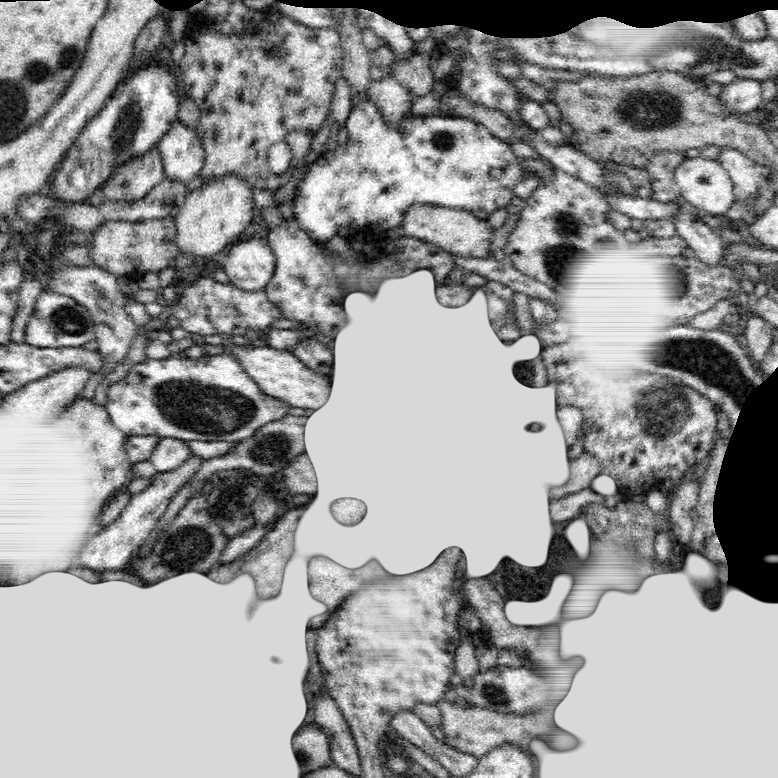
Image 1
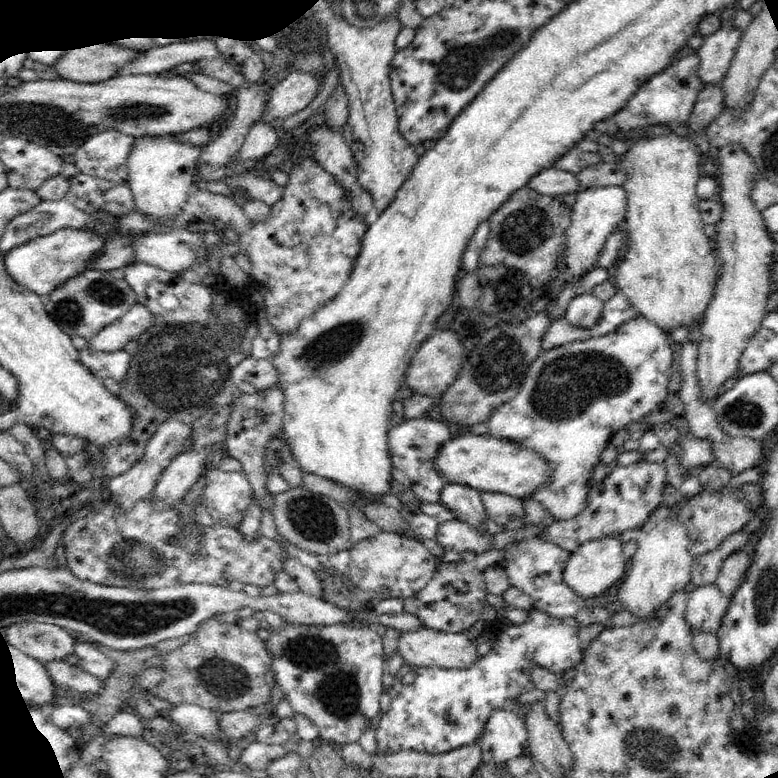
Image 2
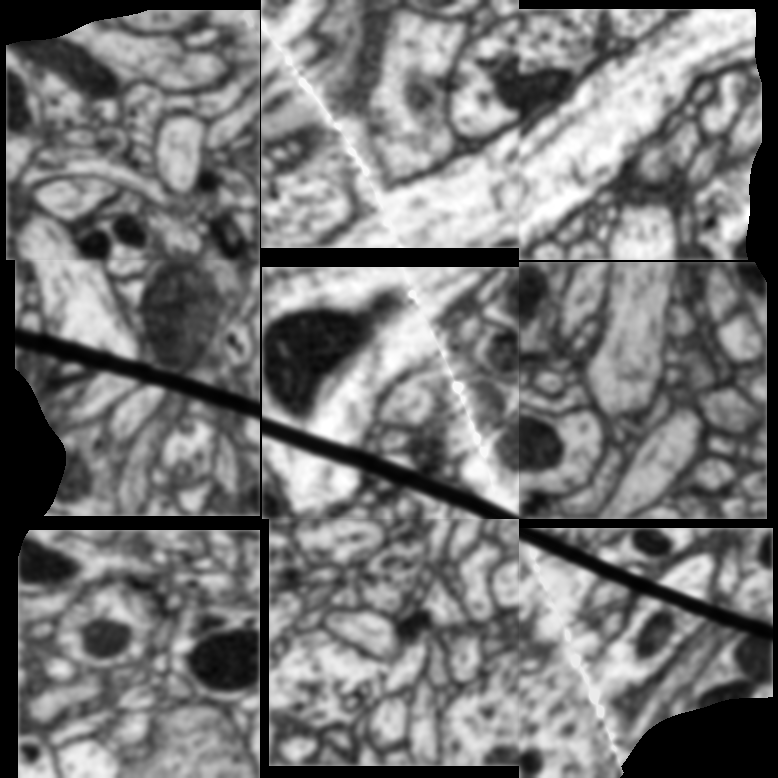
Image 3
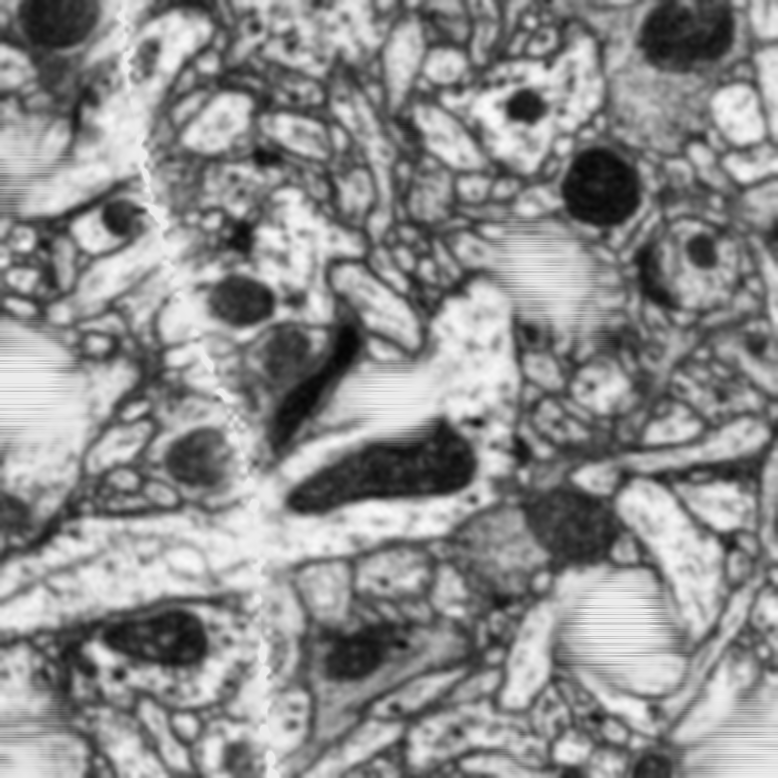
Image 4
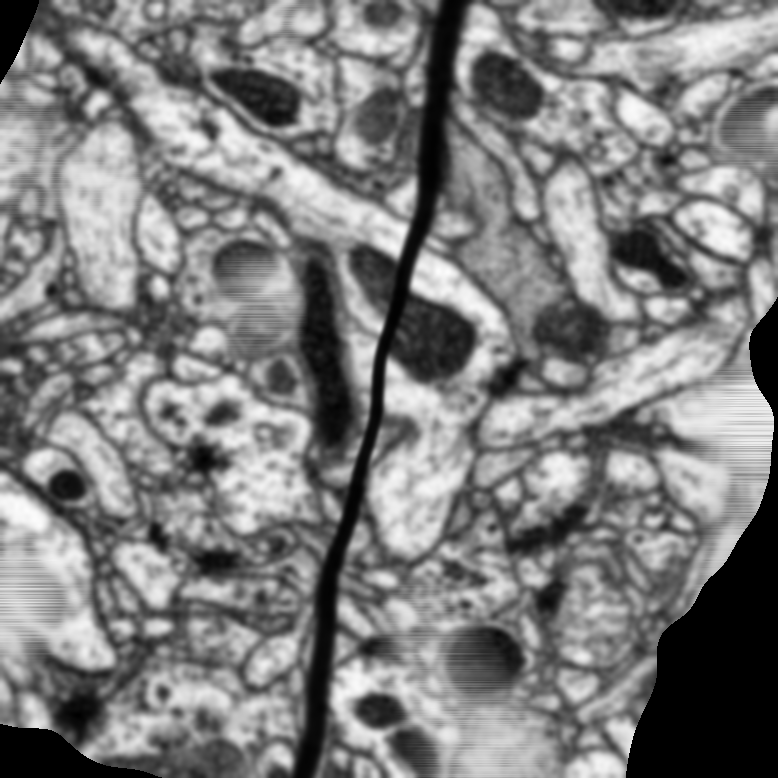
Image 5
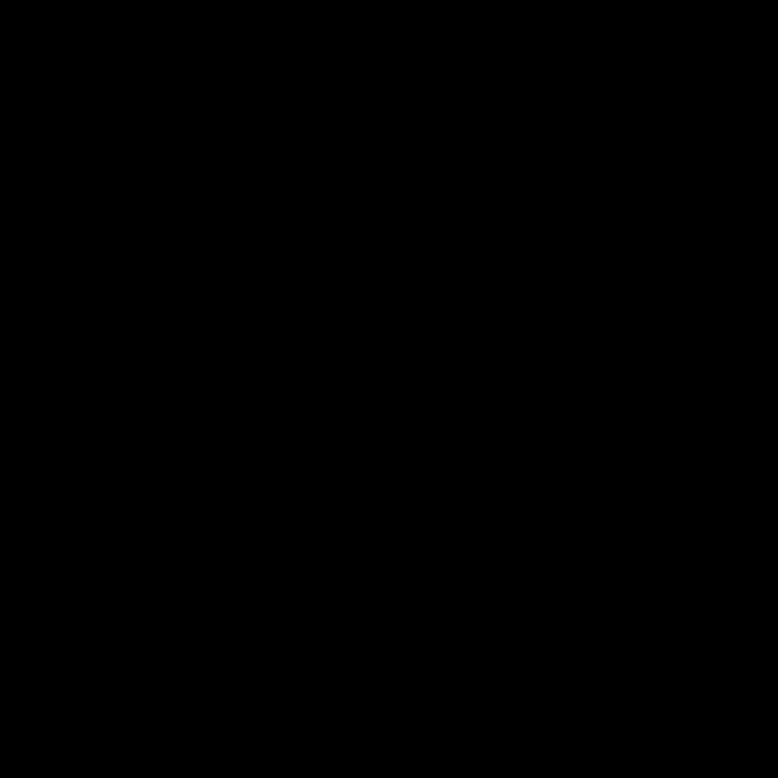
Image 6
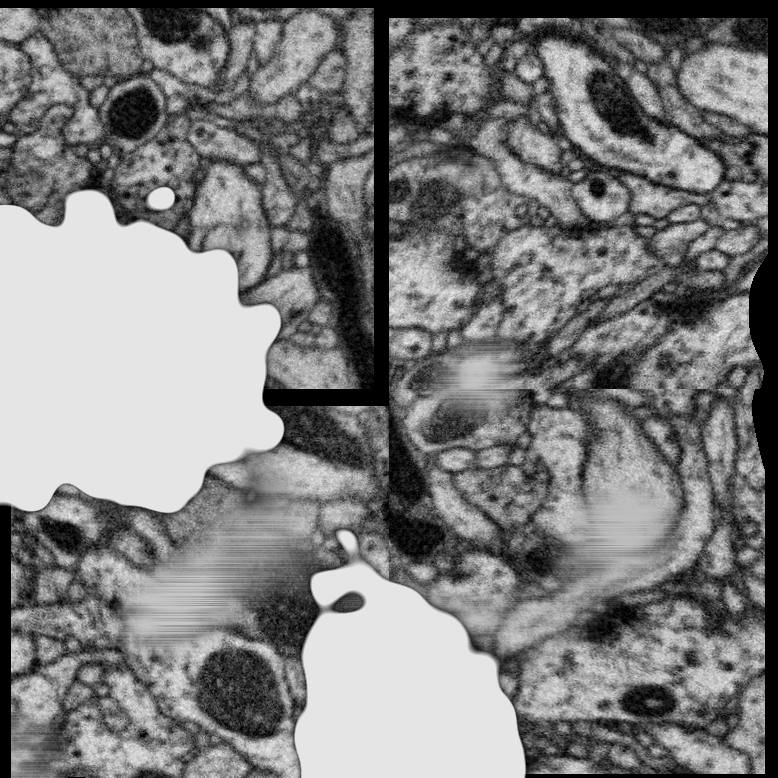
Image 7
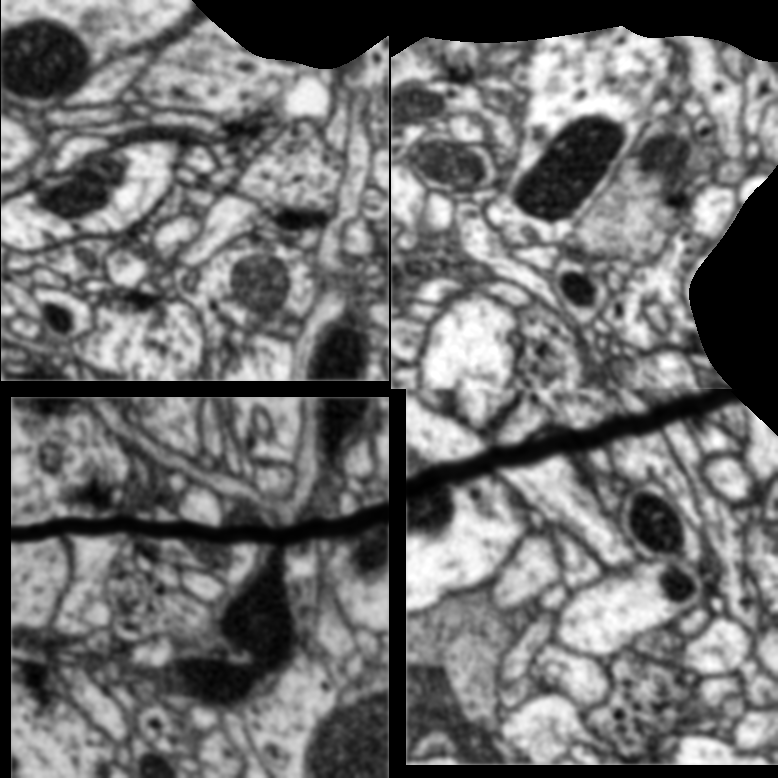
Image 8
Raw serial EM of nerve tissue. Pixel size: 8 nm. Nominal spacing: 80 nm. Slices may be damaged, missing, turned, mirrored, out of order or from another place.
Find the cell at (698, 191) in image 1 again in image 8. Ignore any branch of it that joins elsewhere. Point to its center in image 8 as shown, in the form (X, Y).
(712, 207)

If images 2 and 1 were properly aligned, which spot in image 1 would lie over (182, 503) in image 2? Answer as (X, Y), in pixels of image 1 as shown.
(598, 443)

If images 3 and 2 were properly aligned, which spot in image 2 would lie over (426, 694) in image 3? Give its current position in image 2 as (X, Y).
(530, 690)

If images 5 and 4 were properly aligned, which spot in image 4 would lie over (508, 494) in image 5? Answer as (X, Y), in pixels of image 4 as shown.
(571, 359)

